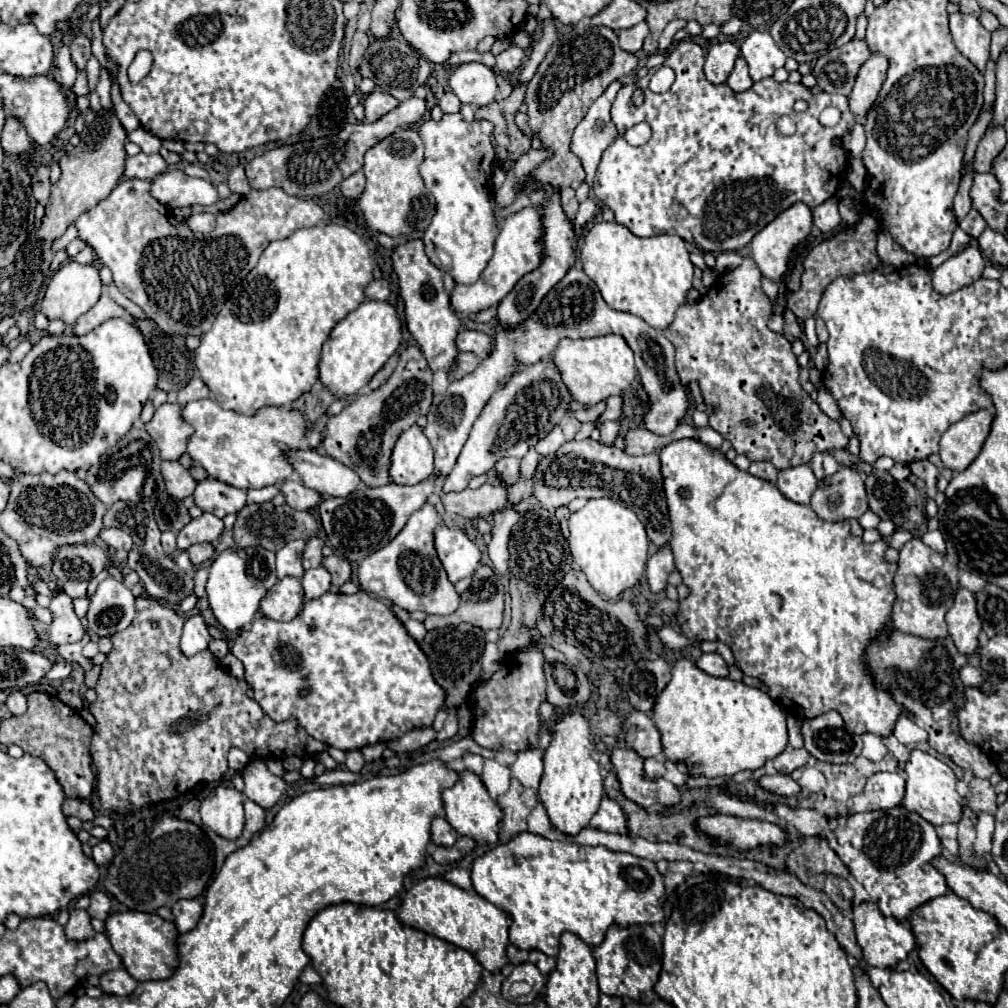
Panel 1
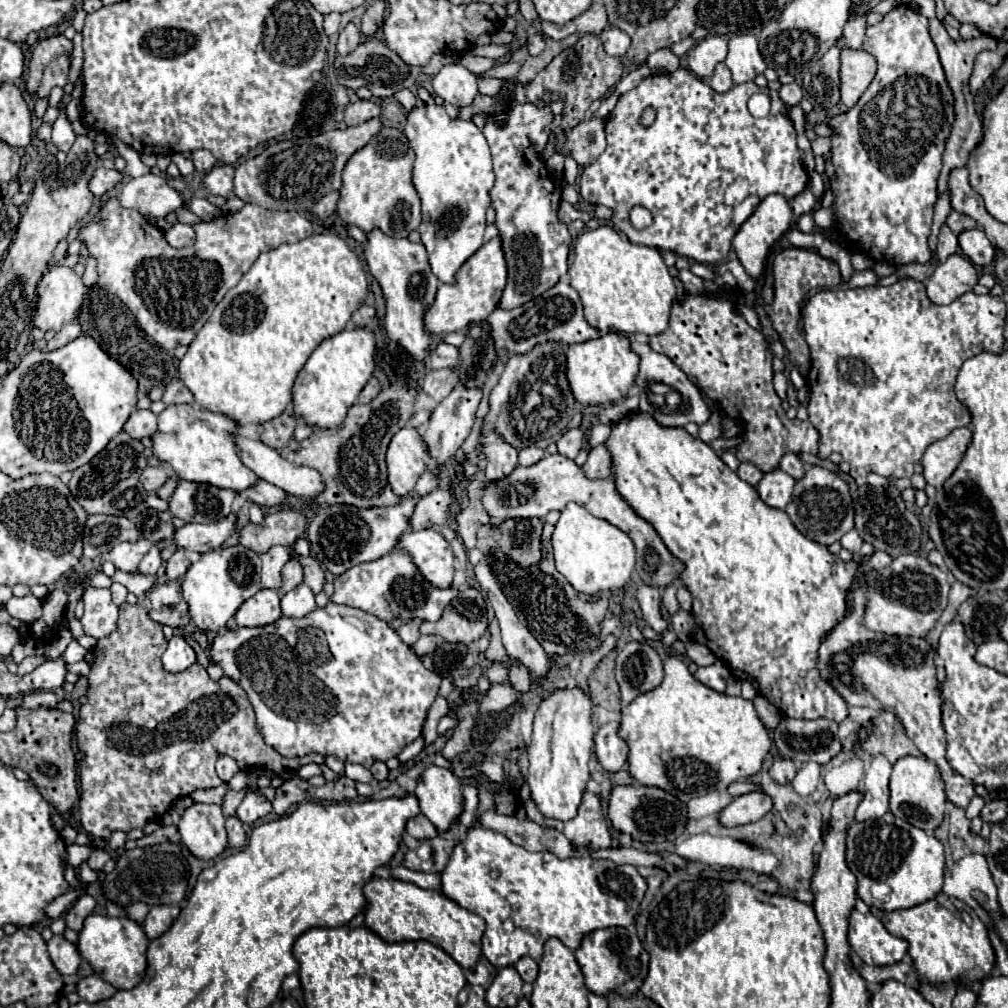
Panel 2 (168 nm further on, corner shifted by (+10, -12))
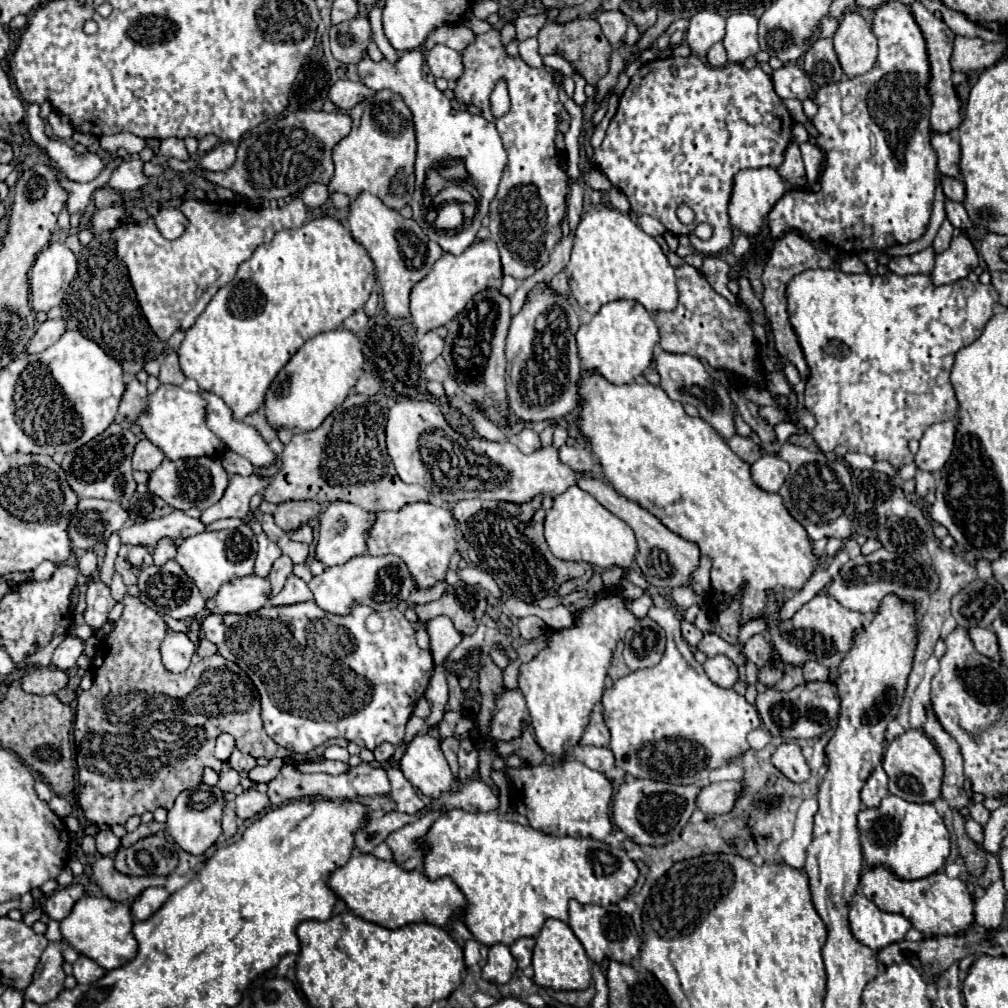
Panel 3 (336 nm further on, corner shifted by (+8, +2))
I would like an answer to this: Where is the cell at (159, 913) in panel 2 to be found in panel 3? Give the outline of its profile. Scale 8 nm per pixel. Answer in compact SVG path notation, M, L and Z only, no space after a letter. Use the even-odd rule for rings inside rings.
M146 888L132 904L130 904L130 912L136 920L146 920L150 918L166 900L168 900L168 892L166 888Z

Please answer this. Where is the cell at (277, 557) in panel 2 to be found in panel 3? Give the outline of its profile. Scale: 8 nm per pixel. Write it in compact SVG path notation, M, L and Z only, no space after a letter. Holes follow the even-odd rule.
M260 532L260 534L258 534L258 554L256 554L254 574L266 578L268 572L270 572L270 568L272 568L272 564L274 564L274 560L276 560L280 554L282 554L280 548L278 548L274 542L270 542L270 540L264 536L264 532Z

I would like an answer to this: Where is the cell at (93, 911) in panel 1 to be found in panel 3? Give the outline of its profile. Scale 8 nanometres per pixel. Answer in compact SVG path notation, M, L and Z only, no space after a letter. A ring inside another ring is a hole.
M72 884L72 886L66 886L66 888L56 888L52 894L46 896L46 900L42 902L42 908L44 912L52 918L52 920L64 920L72 906L76 904L76 900L84 894L84 888L80 884Z

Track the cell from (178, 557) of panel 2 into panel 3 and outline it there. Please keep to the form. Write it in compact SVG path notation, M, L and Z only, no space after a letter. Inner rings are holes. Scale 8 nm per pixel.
M170 538L160 540L160 544L156 544L152 558L154 558L154 566L162 566L164 562L172 560L176 556L176 544Z

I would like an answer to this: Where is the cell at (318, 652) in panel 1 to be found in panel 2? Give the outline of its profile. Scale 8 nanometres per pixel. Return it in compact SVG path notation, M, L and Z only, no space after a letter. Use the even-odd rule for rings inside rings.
M328 602L324 608L316 608L314 612L306 614L304 618L286 618L282 616L278 622L270 624L270 626L260 626L260 628L236 628L236 630L228 630L224 634L218 634L210 646L210 658L224 670L224 676L232 678L248 696L254 712L256 712L256 726L260 730L260 734L264 736L266 744L270 744L276 752L280 752L286 758L296 758L296 756L306 756L306 754L322 754L322 756L338 756L344 762L356 762L362 764L366 768L370 768L376 760L386 762L388 758L398 756L410 742L414 742L424 728L426 722L426 714L432 706L432 702L438 696L438 686L440 686L440 678L426 670L420 662L420 658L410 650L410 646L406 646L400 636L378 616L368 614L364 610L358 608L350 608L350 606L338 606L334 602ZM302 672L308 672L312 676L316 676L324 688L302 688Z

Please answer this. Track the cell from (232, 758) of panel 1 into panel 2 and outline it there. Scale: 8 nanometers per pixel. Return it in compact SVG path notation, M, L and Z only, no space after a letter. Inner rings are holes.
M220 756L218 762L216 762L216 772L218 772L220 780L228 782L228 780L238 772L238 766L236 766L234 758L230 758L230 756Z

